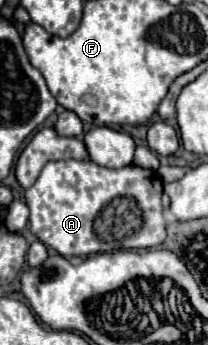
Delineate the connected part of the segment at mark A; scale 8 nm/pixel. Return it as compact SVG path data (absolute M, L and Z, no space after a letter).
M50 161L38 181L26 191L30 207L30 231L44 243L54 247L60 255L86 257L94 253L118 249L150 249L166 239L166 221L162 213L162 179L156 171L138 165L122 169L100 167L94 161Z

